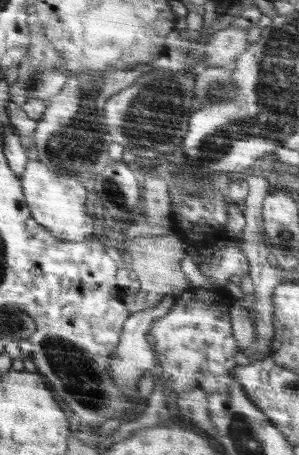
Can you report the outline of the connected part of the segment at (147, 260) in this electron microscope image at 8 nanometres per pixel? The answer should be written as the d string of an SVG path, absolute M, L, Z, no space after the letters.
M173 233L147 237L135 236L127 239L124 245L132 259L130 270L137 276L140 285L138 293L125 293L123 301L129 312L144 311L145 308L160 303L164 295L172 291L183 291L190 286L191 281L182 272L180 265L180 261L186 256L188 245L178 235Z

